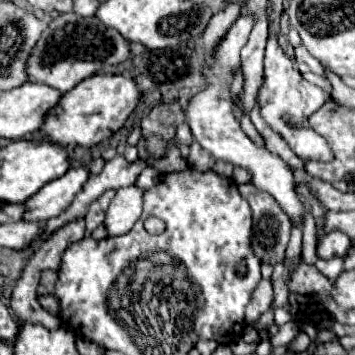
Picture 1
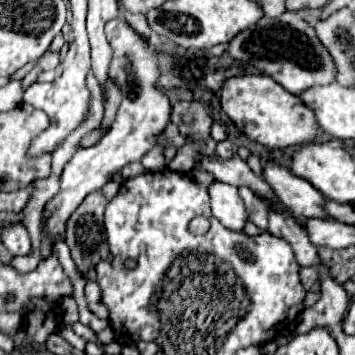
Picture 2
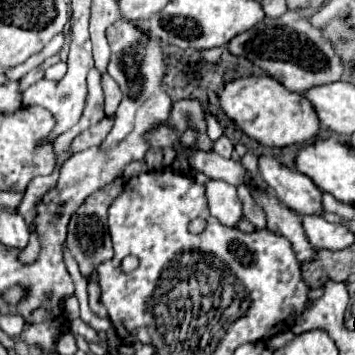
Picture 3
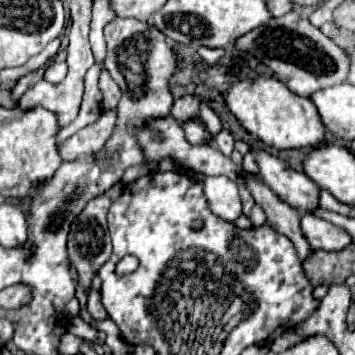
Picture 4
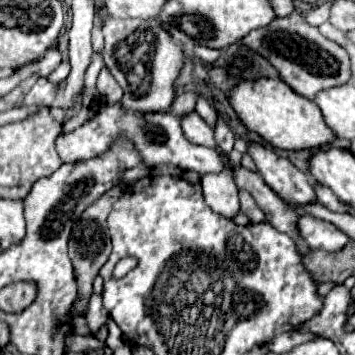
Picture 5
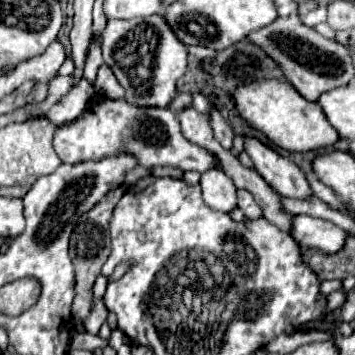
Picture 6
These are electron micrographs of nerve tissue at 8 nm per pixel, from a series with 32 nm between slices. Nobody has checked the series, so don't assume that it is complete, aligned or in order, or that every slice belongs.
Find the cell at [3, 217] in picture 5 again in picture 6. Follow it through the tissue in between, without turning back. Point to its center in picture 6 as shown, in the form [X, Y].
[3, 216]

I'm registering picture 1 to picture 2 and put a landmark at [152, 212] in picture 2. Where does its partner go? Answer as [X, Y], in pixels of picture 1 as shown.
[202, 212]

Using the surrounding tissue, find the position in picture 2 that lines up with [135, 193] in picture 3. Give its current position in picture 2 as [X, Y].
[133, 195]

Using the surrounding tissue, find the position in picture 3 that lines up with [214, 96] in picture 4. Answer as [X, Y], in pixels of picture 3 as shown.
[212, 97]

